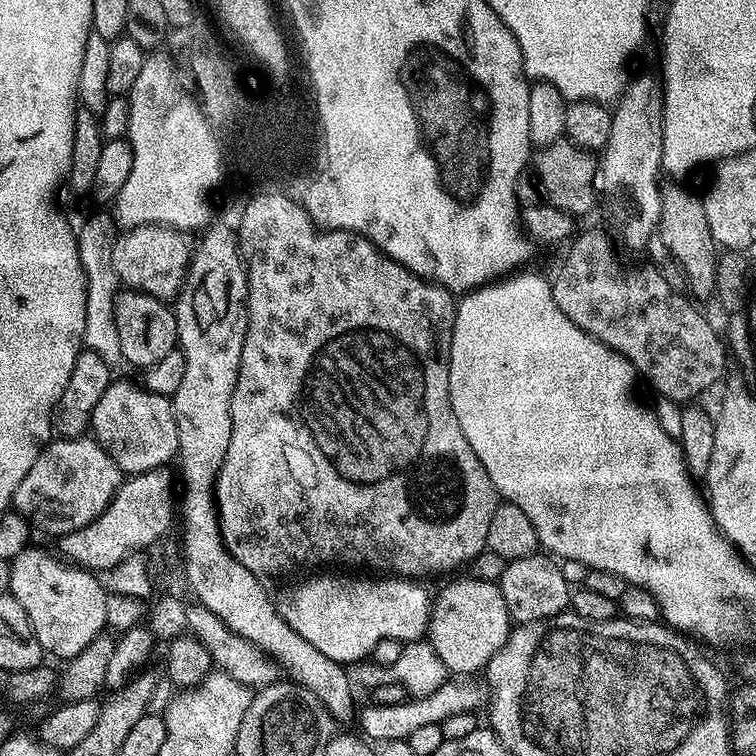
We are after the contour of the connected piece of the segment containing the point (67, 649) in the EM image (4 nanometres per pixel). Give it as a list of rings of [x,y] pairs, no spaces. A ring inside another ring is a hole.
[[[35,546],[21,550],[10,563],[12,569],[9,593],[20,603],[22,610],[26,610],[32,632],[49,657],[61,656],[61,661],[64,662],[73,660],[86,646],[90,646],[90,642],[94,642],[94,638],[98,638],[105,631],[108,623],[106,618],[108,594],[104,591],[103,583],[89,569],[81,568],[59,555],[51,556],[46,549],[35,548]]]

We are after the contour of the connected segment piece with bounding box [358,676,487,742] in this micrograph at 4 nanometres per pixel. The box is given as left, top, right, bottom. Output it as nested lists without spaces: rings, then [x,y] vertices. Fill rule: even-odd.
[[[453,677],[449,678],[447,682],[443,683],[438,690],[434,690],[432,694],[406,698],[402,703],[390,703],[390,704],[377,704],[375,702],[369,703],[370,706],[364,707],[361,712],[359,709],[358,720],[360,716],[361,733],[371,741],[383,742],[386,740],[406,740],[410,734],[414,734],[414,731],[418,730],[420,726],[440,724],[445,721],[446,718],[453,714],[460,714],[464,712],[473,712],[481,709],[487,701],[487,691],[485,687],[474,682],[475,679],[465,677]]]

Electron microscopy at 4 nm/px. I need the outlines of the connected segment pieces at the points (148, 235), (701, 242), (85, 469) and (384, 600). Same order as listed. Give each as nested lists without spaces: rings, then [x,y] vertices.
[[[147,224],[141,228],[129,228],[116,241],[115,266],[121,281],[129,289],[148,292],[168,302],[179,293],[188,279],[188,266],[192,263],[194,244],[178,228],[166,228],[162,224]]]
[[[664,182],[660,185],[658,240],[660,236],[665,250],[676,259],[677,266],[684,271],[684,276],[688,279],[687,291],[700,301],[706,299],[707,296],[711,297],[716,291],[718,245],[714,234],[710,234],[710,221],[706,219],[703,199],[699,195],[695,196],[690,189],[683,188],[680,184],[683,183]]]
[[[56,438],[41,448],[30,474],[12,495],[12,508],[21,512],[29,525],[37,524],[59,538],[98,519],[125,479],[114,458],[94,438]]]
[[[328,572],[305,575],[305,580],[282,589],[275,597],[280,617],[314,650],[322,650],[326,658],[347,666],[371,657],[382,638],[405,642],[425,639],[433,597],[419,579],[391,574],[331,576]]]

